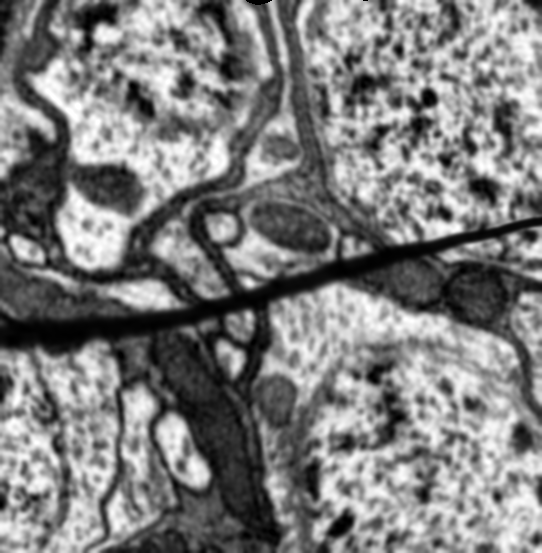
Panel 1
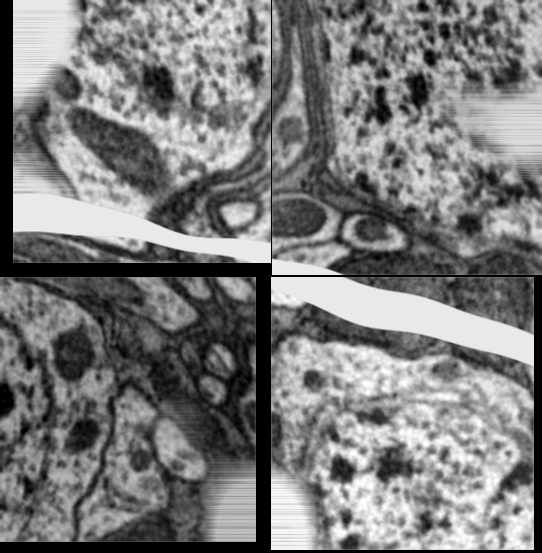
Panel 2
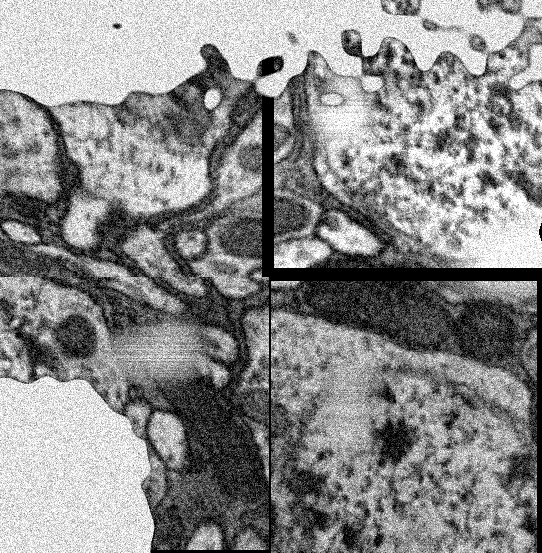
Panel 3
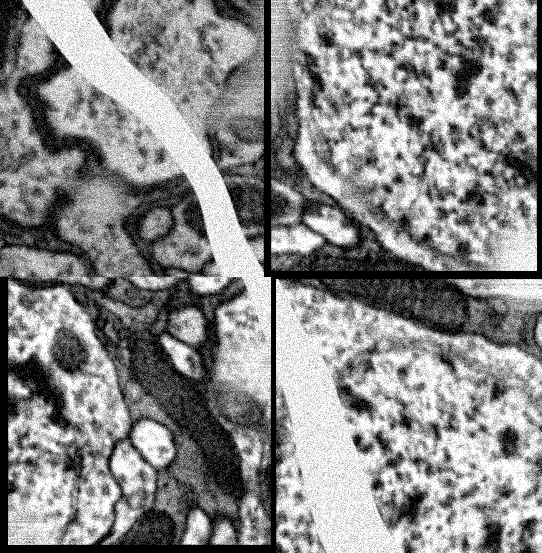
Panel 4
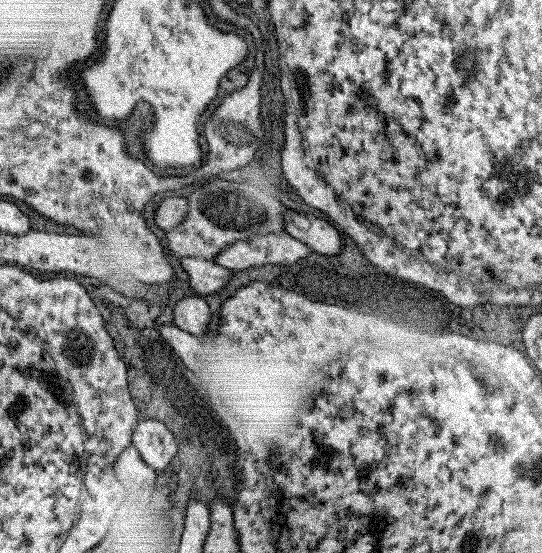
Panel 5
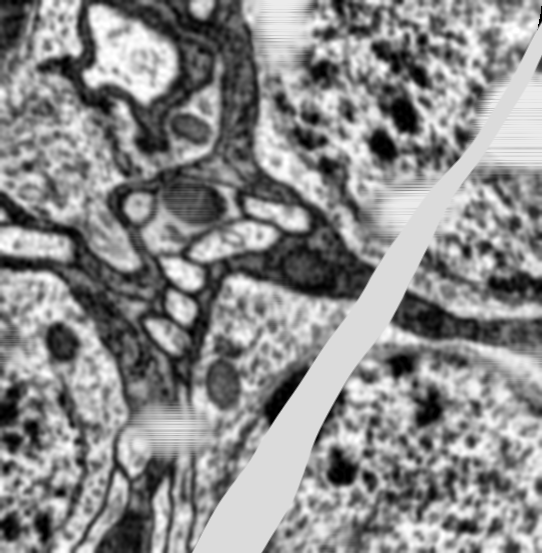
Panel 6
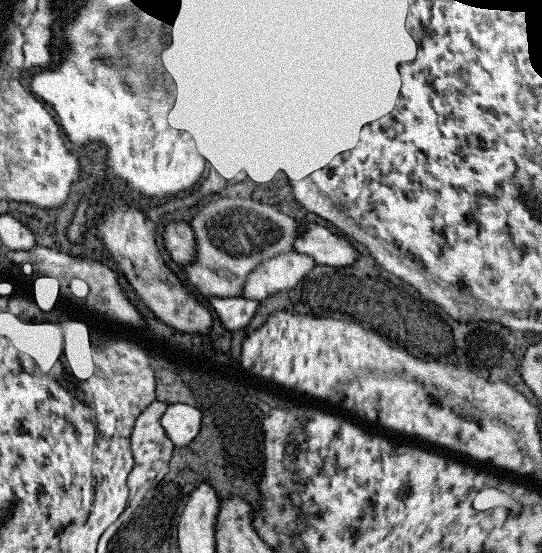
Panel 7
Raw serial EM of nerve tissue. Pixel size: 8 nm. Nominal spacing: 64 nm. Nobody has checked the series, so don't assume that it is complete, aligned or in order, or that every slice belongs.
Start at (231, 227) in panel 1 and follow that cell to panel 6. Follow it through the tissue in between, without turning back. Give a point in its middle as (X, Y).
(136, 206)

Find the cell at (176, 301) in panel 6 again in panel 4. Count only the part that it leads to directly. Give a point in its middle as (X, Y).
(186, 323)

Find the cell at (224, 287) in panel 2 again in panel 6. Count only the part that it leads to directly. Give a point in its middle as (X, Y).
(188, 278)

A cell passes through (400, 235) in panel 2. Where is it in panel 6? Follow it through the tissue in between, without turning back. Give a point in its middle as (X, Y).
(294, 220)

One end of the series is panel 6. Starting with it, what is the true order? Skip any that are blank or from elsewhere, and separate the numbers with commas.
6, 5, 4, 7, 3, 1, 2

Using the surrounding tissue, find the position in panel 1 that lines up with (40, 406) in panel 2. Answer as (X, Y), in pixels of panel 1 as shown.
(34, 390)

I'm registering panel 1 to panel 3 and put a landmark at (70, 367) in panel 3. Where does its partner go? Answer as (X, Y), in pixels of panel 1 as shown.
(55, 360)

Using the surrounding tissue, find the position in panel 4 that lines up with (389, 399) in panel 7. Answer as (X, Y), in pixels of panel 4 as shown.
(416, 371)

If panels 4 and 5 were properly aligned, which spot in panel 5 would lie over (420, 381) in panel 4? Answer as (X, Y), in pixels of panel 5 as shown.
(401, 386)

